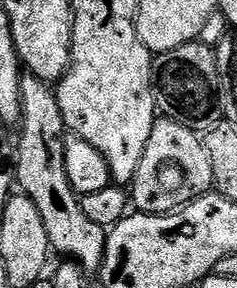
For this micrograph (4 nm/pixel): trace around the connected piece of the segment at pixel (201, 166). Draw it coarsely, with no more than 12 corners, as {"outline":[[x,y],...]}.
{"outline":[[158,119],[131,185],[147,216],[212,188],[204,139]]}

